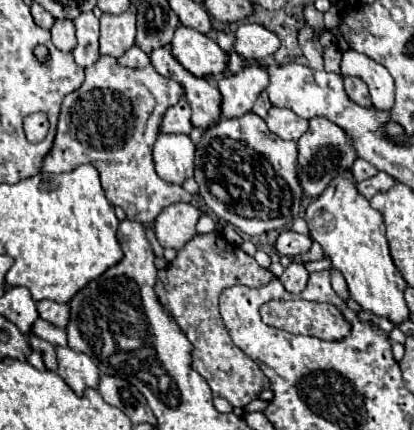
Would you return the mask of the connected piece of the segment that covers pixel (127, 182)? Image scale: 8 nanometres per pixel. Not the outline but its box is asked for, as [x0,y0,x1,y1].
[43,55,193,223]

